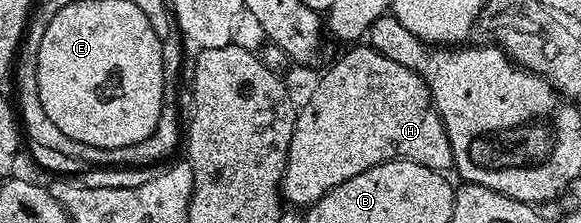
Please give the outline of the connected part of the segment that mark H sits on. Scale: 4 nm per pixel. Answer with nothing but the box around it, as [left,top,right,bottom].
[282,46,452,206]

